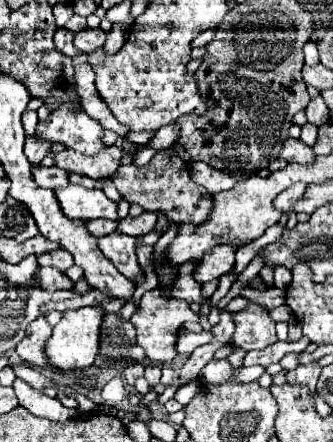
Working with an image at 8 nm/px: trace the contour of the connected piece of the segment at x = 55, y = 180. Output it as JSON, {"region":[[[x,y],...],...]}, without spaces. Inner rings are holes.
{"region":[[[33,167],[33,179],[39,187],[47,187],[47,189],[63,187],[69,183],[67,173],[59,167]]]}

